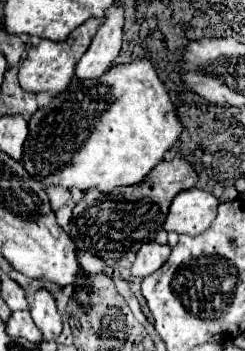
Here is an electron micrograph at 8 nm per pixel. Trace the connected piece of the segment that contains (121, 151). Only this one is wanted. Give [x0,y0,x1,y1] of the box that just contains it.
[24,59,182,193]

